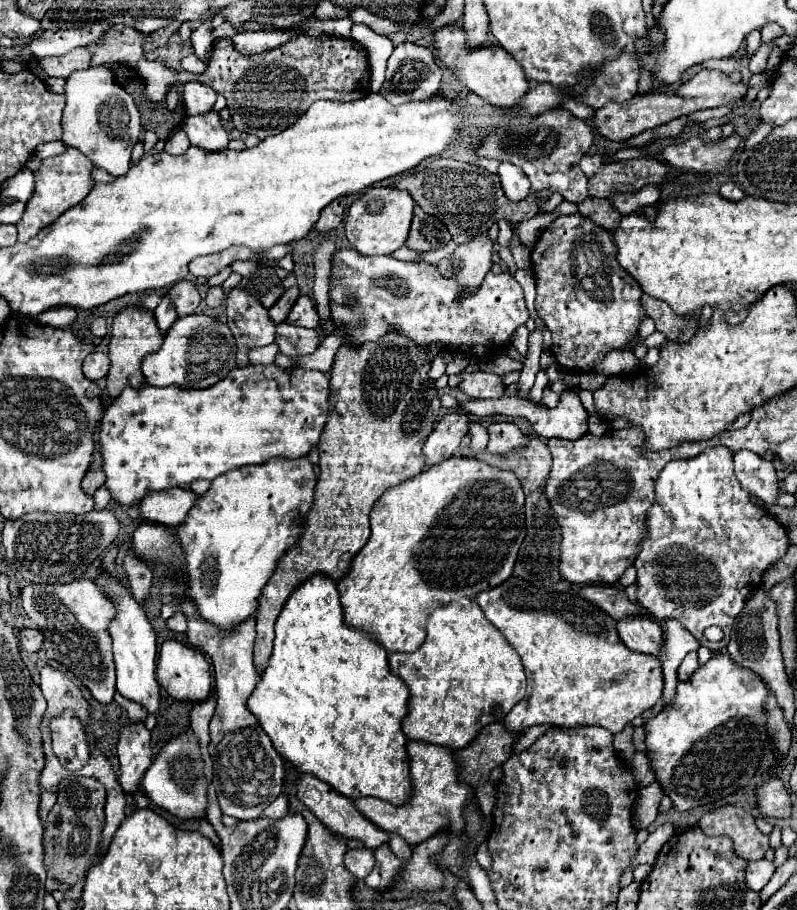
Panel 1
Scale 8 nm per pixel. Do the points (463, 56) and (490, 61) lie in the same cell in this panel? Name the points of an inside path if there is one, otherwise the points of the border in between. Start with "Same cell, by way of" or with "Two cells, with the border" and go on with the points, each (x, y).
Same cell, by way of (476, 61)

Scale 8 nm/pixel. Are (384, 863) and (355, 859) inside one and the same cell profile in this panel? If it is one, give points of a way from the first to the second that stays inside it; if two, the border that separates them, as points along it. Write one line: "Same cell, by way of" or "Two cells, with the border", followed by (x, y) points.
Two cells, with the border (364, 880), (371, 873), (371, 870), (375, 865), (375, 857), (372, 849)

